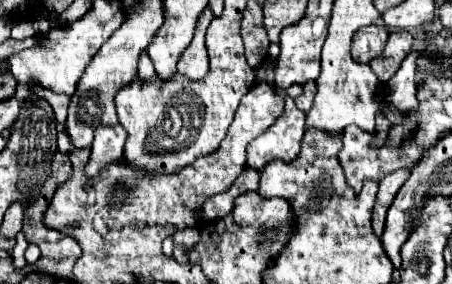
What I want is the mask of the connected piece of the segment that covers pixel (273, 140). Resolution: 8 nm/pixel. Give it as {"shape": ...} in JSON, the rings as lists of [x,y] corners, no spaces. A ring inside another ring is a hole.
{"shape":[[[286,96],[284,114],[264,134],[260,134],[248,144],[246,166],[262,170],[268,162],[276,158],[284,162],[292,162],[300,152],[304,122],[306,122],[306,114],[296,108],[290,96]]]}

